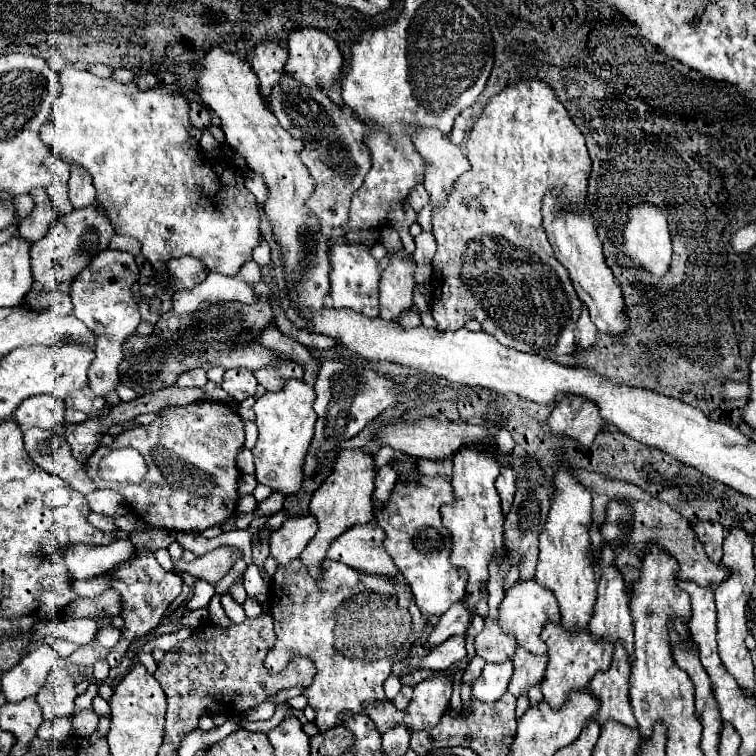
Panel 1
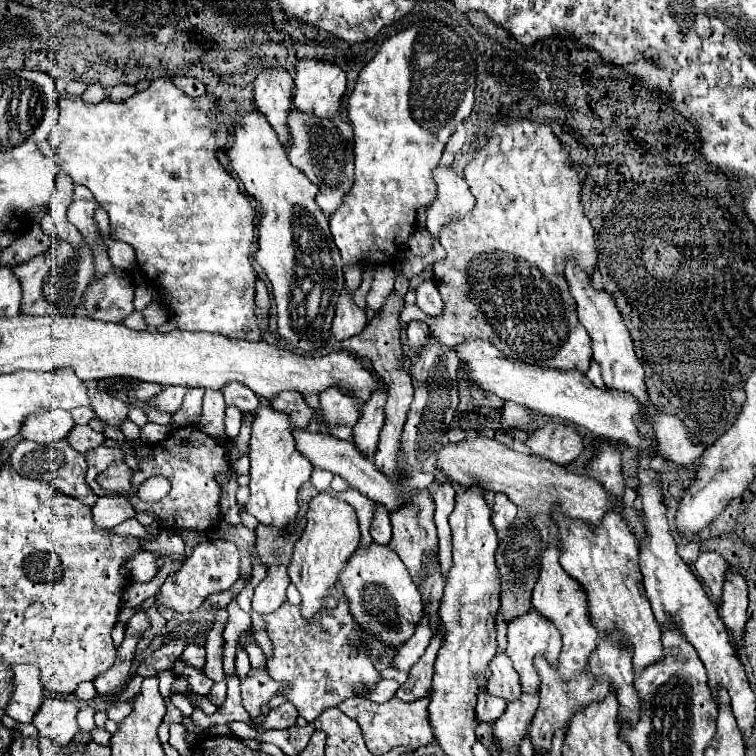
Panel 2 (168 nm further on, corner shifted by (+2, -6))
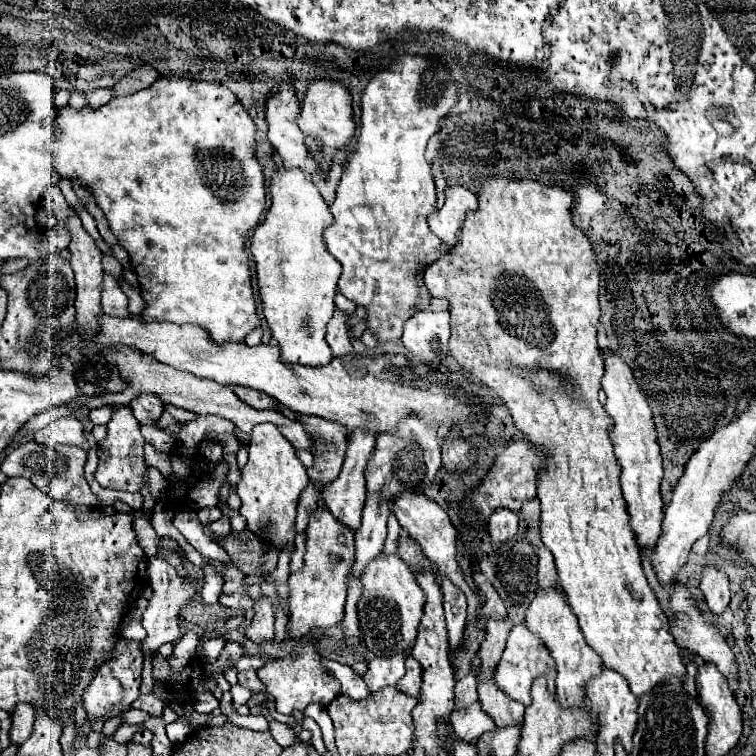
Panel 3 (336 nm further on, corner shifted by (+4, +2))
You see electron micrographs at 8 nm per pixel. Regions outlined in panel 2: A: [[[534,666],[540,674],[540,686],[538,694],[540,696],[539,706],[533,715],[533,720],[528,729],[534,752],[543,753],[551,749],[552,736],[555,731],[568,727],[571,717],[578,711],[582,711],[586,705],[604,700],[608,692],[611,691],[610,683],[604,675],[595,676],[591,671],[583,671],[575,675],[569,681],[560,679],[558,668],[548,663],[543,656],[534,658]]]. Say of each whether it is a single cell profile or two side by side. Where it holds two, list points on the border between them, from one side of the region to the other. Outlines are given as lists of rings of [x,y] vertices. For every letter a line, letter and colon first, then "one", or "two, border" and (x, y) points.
A: one

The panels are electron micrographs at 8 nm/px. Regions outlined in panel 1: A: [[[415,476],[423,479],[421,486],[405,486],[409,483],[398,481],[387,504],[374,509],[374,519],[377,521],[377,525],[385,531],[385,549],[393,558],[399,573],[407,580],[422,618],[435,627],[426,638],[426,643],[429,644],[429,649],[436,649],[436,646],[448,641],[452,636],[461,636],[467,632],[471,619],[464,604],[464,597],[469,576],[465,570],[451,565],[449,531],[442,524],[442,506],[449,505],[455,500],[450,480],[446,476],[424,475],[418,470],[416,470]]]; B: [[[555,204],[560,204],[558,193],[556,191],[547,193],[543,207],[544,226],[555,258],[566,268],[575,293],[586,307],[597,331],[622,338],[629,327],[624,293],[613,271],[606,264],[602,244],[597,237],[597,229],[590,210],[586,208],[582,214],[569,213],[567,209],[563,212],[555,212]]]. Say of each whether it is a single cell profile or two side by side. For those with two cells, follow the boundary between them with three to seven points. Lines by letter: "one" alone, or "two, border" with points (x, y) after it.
A: two, border (463, 599), (454, 603), (438, 619), (435, 625)
B: one

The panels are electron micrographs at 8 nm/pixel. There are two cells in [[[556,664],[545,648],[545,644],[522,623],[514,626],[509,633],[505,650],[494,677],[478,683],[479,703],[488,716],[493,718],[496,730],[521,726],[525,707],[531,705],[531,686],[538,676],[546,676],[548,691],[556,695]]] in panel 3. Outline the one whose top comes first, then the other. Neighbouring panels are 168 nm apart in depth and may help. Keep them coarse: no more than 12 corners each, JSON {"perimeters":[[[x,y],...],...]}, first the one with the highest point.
{"perimeters":[[[514,626],[495,671],[497,688],[527,707],[546,676],[556,695],[556,664],[545,644]],[[478,683],[478,701],[496,730],[522,725],[525,706],[497,688]]]}

